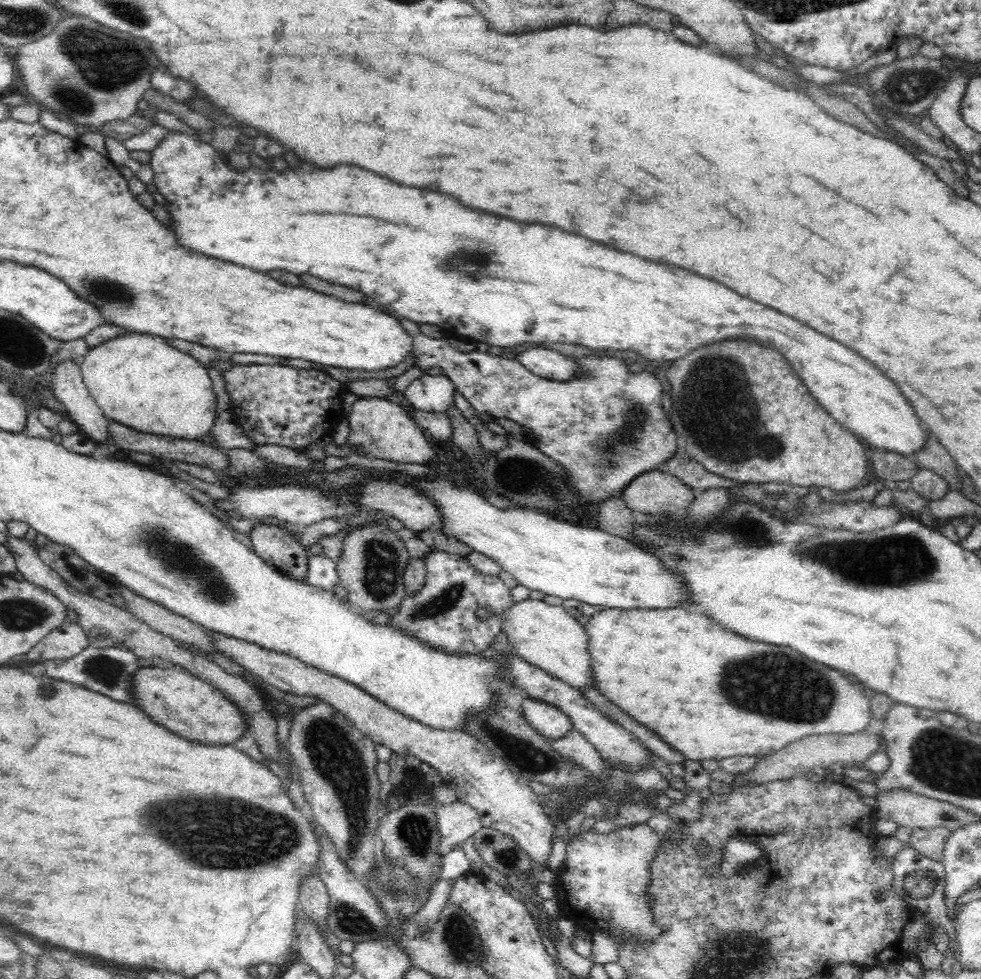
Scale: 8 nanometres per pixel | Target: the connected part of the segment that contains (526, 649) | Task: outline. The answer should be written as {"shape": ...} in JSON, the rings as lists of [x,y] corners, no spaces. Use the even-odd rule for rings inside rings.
{"shape":[[[528,598],[522,602],[514,602],[506,613],[502,630],[508,635],[514,654],[579,691],[586,686],[594,686],[586,627],[579,624],[562,605],[550,605],[542,600]]]}

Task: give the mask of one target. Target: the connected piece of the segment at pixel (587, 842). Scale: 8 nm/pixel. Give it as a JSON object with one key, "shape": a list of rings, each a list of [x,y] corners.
{"shape":[[[673,820],[675,826],[666,835],[654,833],[645,823],[610,833],[590,830],[572,838],[567,844],[564,866],[554,873],[553,882],[564,916],[590,930],[592,936],[594,931],[608,933],[616,946],[622,941],[649,943],[661,935],[663,928],[654,922],[648,884],[652,858],[662,848],[662,842],[682,840],[680,828],[683,820]]]}

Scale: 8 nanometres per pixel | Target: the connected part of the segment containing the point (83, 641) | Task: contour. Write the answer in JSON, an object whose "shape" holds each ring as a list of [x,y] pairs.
{"shape":[[[64,622],[40,640],[26,656],[32,662],[62,660],[80,654],[88,645],[86,631],[79,623]]]}

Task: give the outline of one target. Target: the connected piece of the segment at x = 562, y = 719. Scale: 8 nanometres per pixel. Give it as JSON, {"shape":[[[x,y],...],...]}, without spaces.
{"shape":[[[529,697],[521,707],[526,721],[546,739],[564,738],[572,730],[572,721],[568,715],[553,704]]]}

